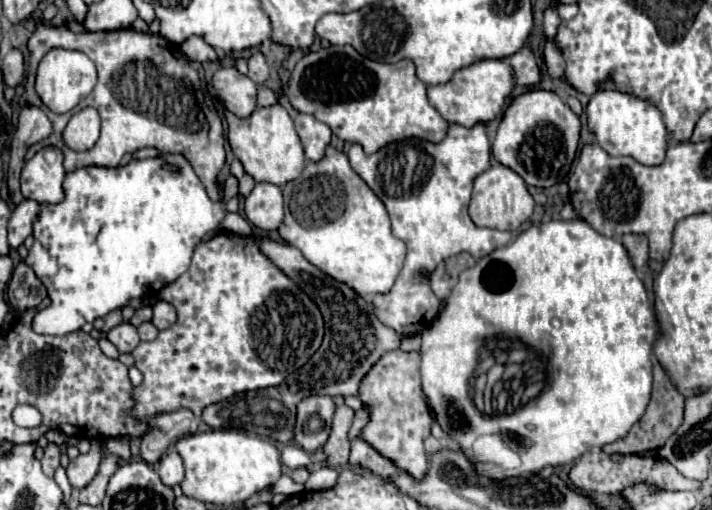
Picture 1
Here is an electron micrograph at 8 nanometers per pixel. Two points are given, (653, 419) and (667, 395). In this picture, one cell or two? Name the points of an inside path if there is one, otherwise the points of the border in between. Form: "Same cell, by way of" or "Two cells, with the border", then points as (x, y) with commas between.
Same cell, by way of (661, 407)

